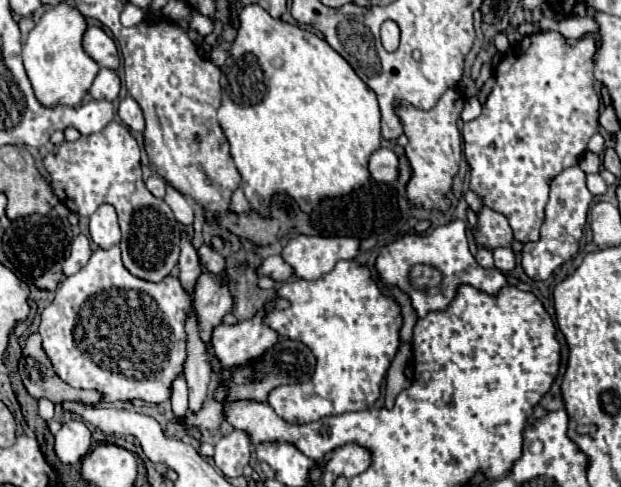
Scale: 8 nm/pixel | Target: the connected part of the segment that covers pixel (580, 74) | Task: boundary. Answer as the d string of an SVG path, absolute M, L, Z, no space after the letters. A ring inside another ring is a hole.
M559 32L525 36L507 56L511 68L501 68L501 62L495 68L495 88L489 94L481 116L463 126L463 150L471 166L471 190L483 198L485 206L509 220L513 236L523 244L541 238L551 180L565 168L579 164L589 138L599 130L599 96L593 88L595 52L595 38L589 34L575 46L569 46Z

